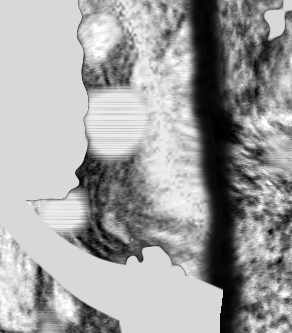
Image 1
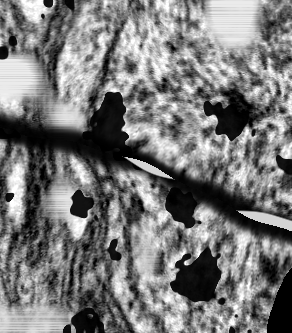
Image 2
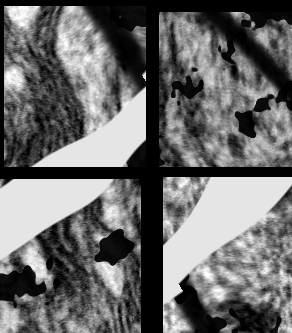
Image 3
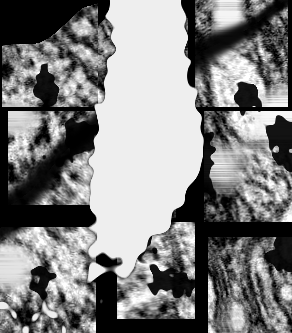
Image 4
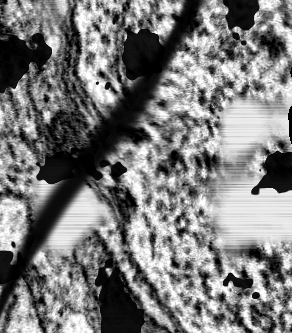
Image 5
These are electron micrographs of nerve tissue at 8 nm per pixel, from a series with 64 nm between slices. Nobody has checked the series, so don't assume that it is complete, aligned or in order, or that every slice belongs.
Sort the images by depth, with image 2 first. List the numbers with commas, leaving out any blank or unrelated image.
2, 3, 1, 4, 5

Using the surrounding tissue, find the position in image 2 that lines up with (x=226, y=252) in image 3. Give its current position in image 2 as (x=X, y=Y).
(x=222, y=50)

